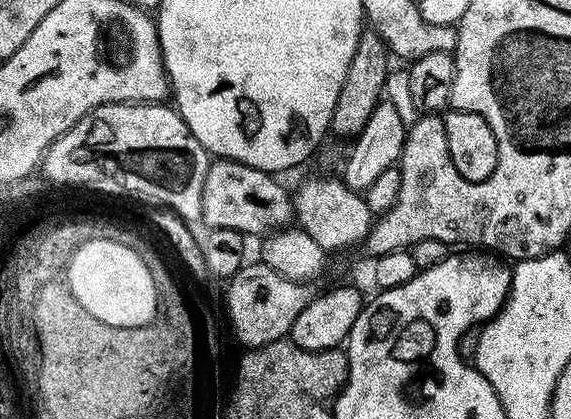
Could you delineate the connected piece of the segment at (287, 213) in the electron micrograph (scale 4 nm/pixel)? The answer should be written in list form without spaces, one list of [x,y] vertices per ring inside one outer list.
[[[211,160],[201,193],[202,221],[210,229],[235,229],[249,235],[267,234],[293,222],[294,202],[291,192],[271,173],[248,167],[236,160]]]

